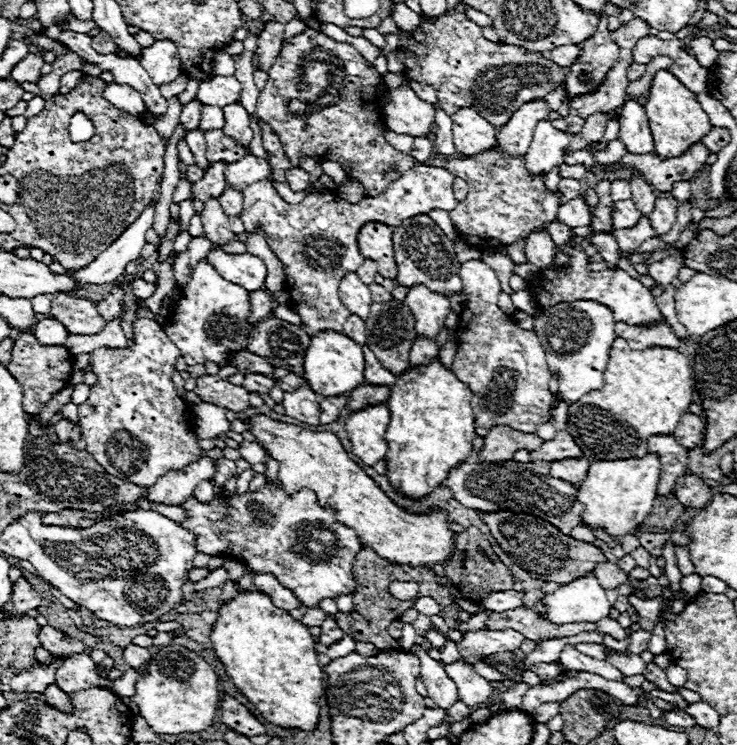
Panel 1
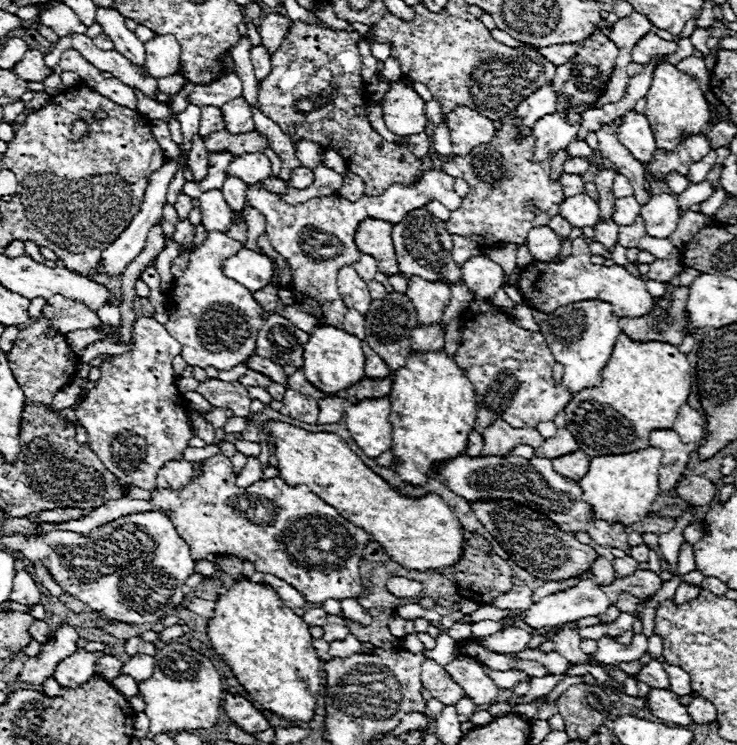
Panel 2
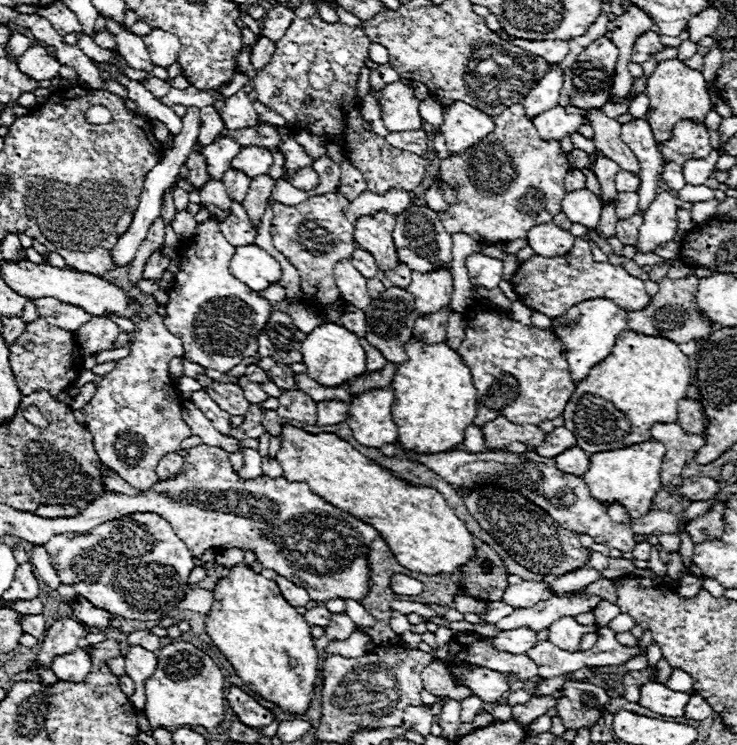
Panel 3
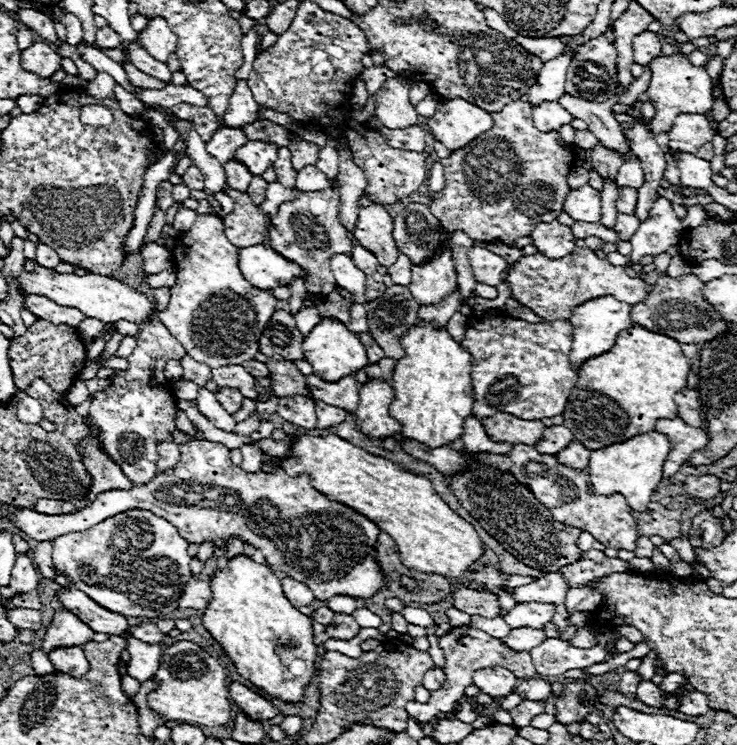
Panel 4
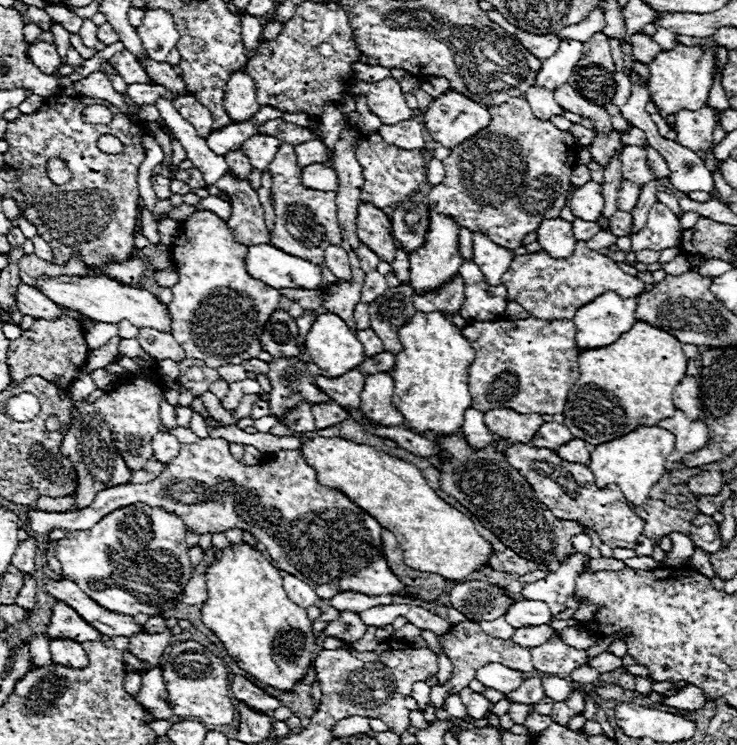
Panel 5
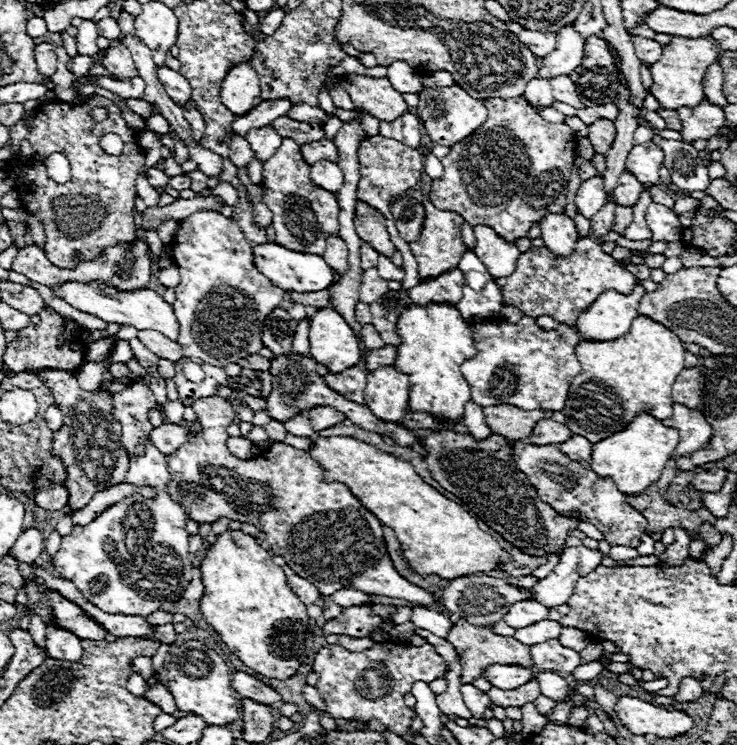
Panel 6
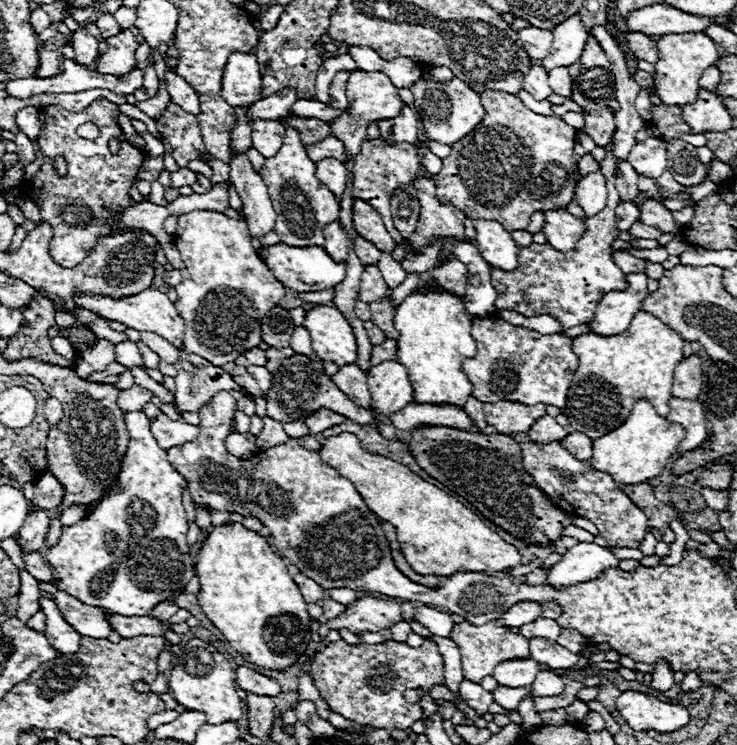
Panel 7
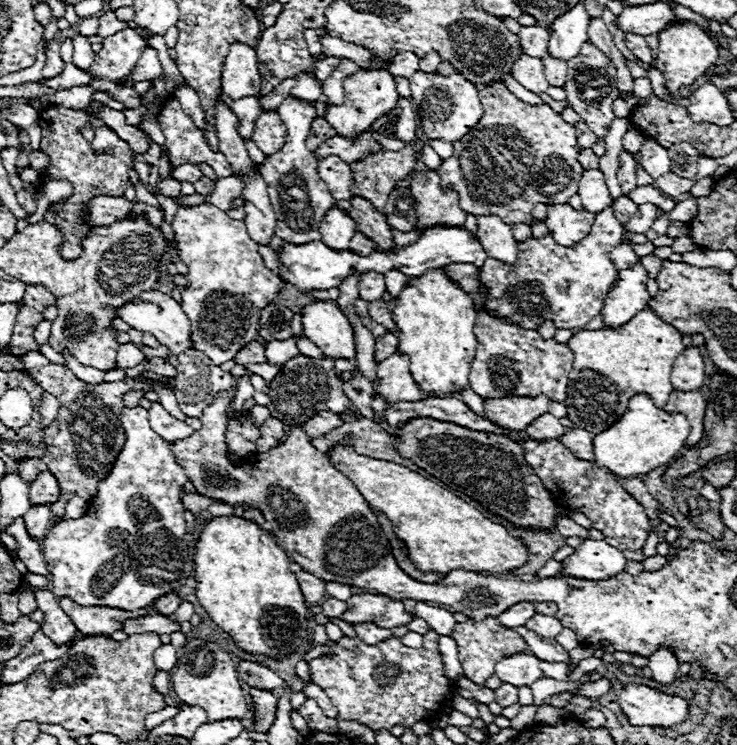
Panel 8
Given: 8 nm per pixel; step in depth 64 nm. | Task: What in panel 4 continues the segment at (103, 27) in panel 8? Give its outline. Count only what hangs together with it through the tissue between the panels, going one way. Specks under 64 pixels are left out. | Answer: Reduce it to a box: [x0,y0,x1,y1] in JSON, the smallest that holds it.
[96,28,120,48]

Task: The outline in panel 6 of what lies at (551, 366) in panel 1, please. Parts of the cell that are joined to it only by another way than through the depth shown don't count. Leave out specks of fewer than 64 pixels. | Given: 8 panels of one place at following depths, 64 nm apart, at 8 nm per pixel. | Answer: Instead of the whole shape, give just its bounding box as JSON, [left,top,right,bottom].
[576,284,646,342]

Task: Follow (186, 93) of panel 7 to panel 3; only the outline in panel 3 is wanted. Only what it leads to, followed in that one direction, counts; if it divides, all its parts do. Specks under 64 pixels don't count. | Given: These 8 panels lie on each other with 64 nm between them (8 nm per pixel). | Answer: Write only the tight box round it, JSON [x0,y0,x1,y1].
[104,18,168,80]

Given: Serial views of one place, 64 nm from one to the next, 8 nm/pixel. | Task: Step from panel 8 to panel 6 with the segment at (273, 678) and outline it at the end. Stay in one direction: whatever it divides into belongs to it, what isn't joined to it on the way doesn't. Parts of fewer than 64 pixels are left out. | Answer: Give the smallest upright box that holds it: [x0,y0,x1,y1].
[232,672,282,706]

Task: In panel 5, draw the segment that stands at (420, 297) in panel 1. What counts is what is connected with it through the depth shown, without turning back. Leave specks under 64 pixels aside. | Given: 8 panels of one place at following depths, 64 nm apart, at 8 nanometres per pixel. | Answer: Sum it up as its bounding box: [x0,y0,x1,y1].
[410,212,462,294]

